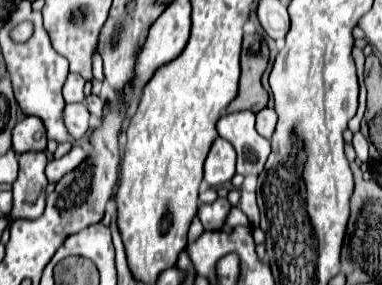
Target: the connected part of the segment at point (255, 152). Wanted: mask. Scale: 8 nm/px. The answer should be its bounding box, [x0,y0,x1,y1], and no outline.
[216,112,270,176]

